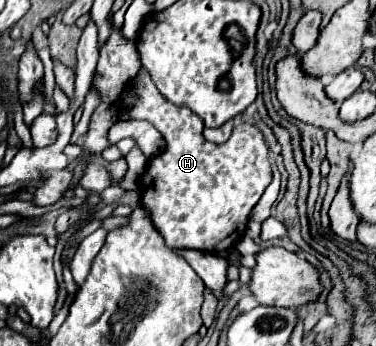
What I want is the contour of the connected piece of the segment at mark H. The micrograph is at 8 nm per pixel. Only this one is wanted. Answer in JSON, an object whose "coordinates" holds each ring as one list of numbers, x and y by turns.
{"coordinates":[[141,69,135,81,123,91,121,99,115,107,127,109,133,119,145,119,155,125,155,129,167,141,167,149,147,161,147,169,143,175,143,189,141,189,141,205,149,209,153,225,165,237,165,243,175,249,199,249,199,251,215,251,215,253,229,253,235,245,243,239,249,213,261,199,263,191,269,187,273,173,271,173,271,151,269,145,257,125,244,122,233,129,229,141,215,145,203,139,203,121,193,115,187,107,177,107,169,103,153,85,149,73]]}

